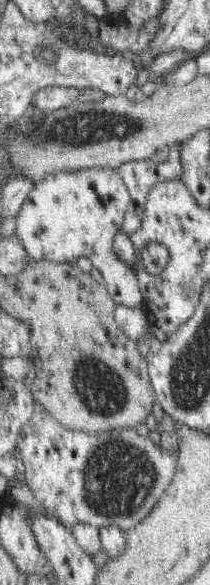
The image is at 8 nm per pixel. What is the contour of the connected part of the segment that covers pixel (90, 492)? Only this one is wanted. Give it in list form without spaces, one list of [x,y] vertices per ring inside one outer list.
[[[34,401],[33,415],[21,429],[16,447],[25,466],[26,483],[35,499],[49,515],[65,526],[88,523],[102,529],[117,526],[127,532],[149,515],[157,499],[175,477],[178,455],[157,446],[148,436],[139,435],[135,427],[115,428],[99,434],[89,434],[67,428],[46,413],[43,405]]]

